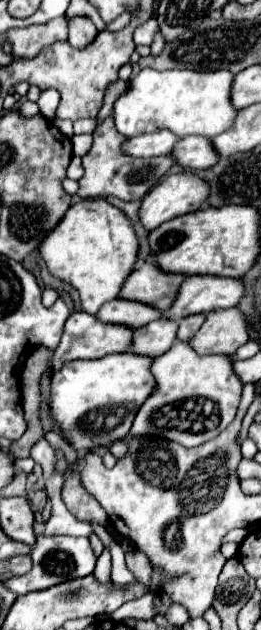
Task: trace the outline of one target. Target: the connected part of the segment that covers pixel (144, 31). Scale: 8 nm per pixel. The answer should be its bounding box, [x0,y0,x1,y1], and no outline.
[135,17,159,45]

